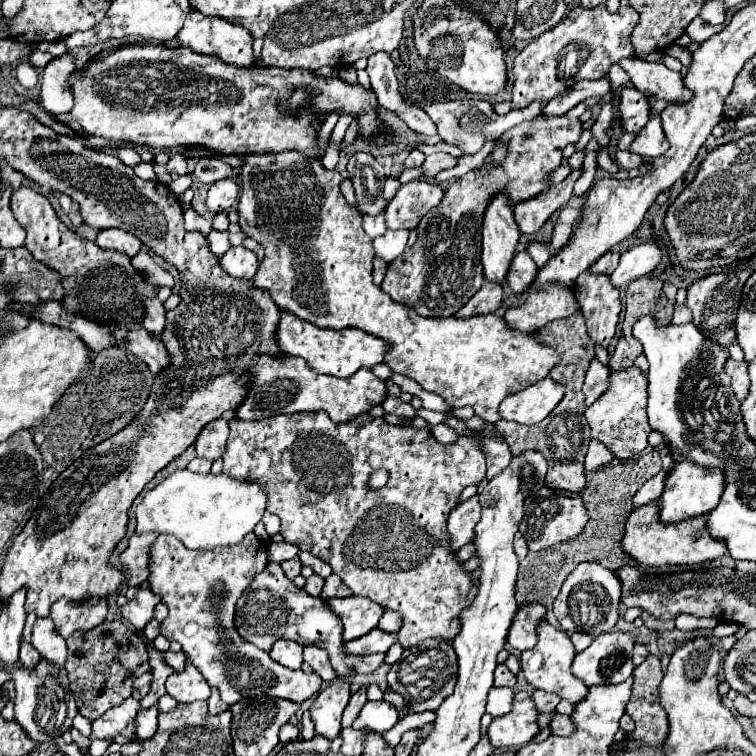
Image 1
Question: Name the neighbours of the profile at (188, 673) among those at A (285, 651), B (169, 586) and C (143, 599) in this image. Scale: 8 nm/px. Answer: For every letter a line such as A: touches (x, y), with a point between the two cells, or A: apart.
A: apart
B: touches (199, 671)
C: apart

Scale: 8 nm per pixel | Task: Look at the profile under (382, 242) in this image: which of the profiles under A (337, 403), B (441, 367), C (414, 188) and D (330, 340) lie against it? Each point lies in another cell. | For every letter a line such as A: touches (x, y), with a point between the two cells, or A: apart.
A: apart
B: touches (372, 247)
C: touches (398, 229)
D: apart

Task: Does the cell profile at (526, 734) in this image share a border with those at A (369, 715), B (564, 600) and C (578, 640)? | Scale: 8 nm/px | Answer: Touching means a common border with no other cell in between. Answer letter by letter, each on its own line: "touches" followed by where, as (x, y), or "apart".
A: apart
B: apart
C: apart

